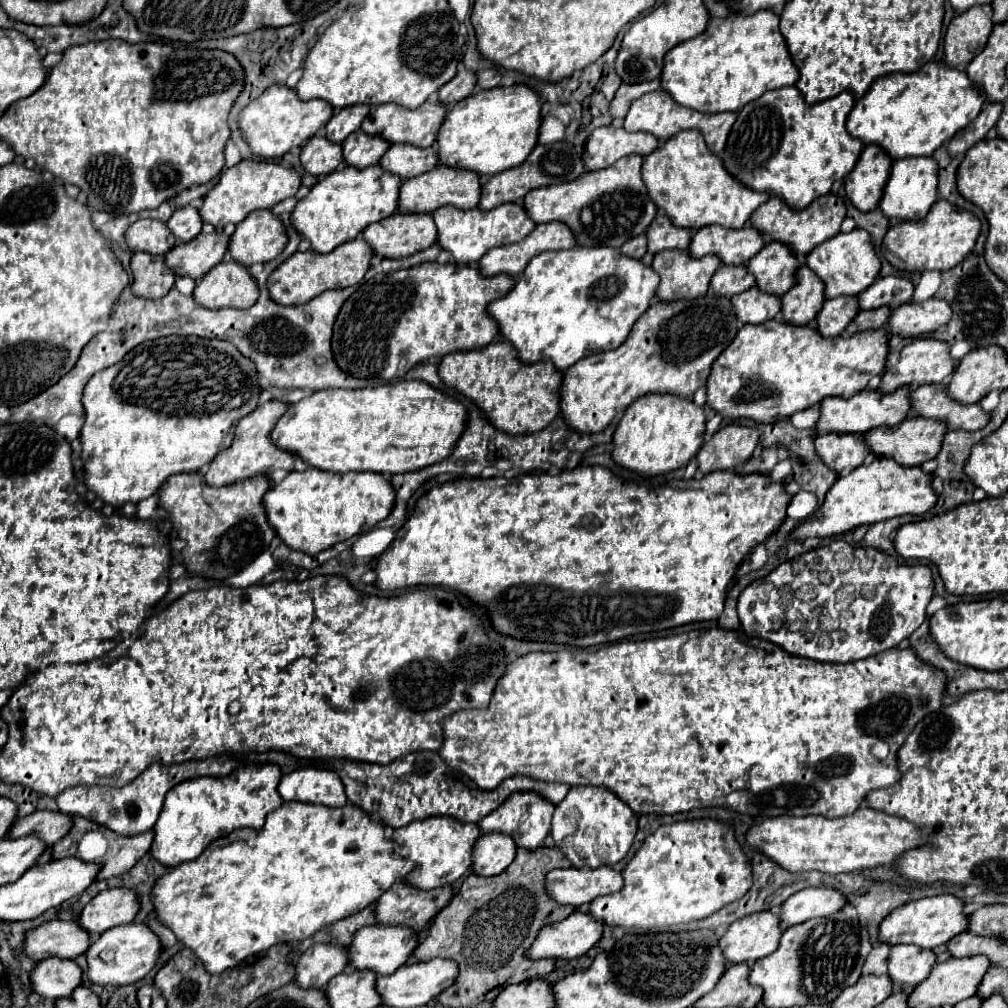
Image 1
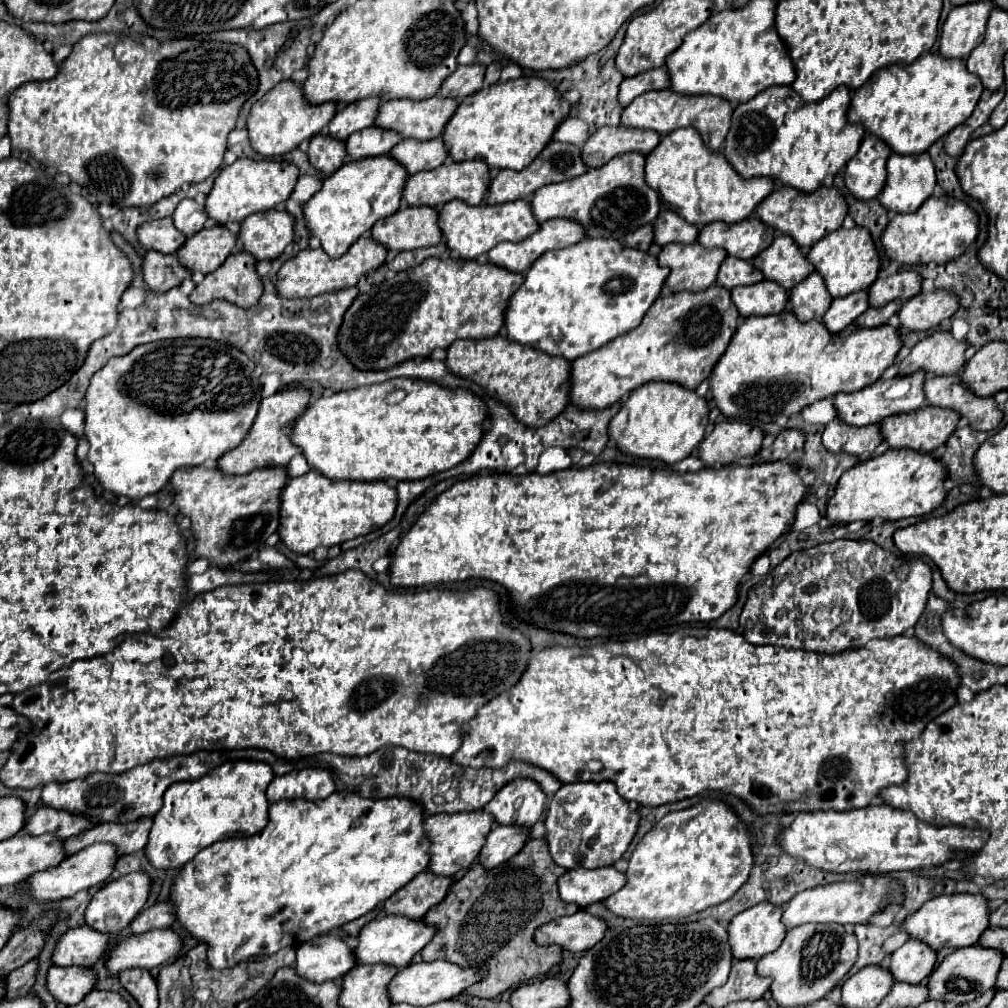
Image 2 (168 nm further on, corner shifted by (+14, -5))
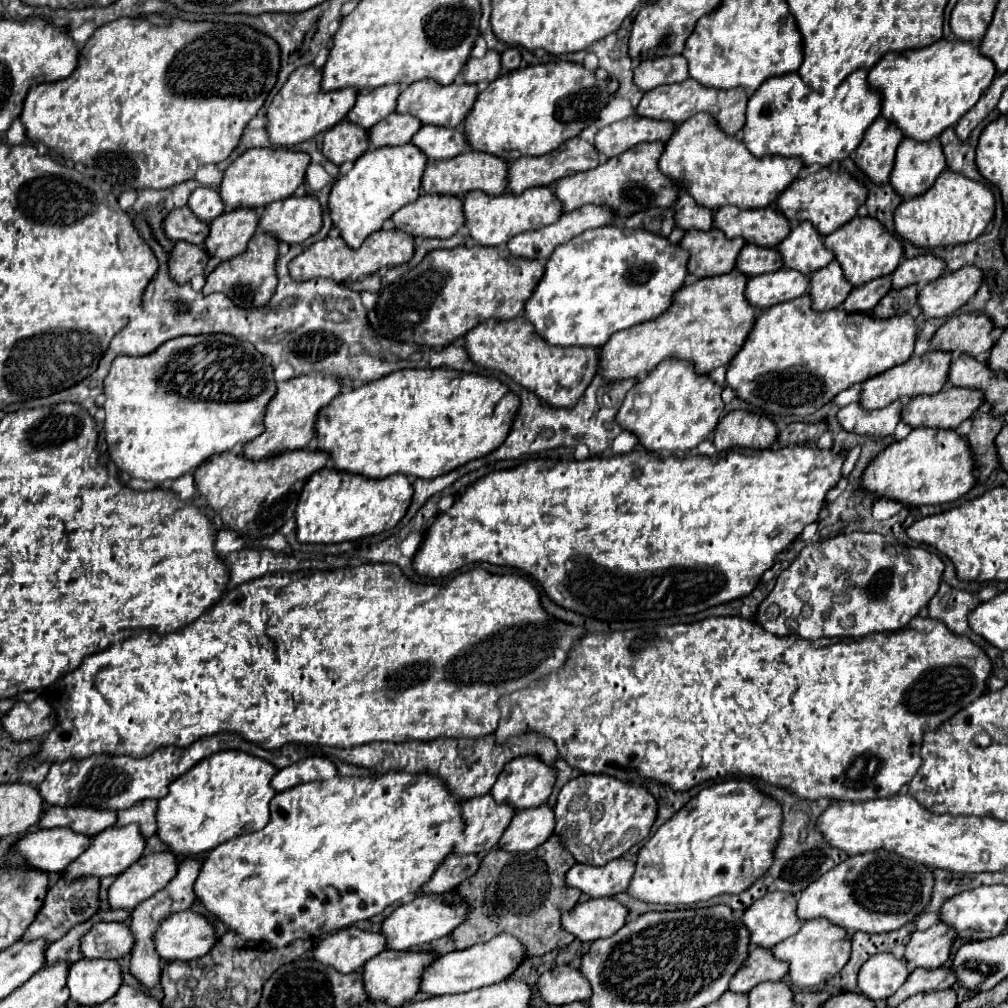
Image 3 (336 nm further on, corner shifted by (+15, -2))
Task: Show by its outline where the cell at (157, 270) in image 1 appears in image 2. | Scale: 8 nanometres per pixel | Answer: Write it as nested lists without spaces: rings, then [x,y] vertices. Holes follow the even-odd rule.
[[[149,251],[143,257],[141,275],[149,291],[155,295],[165,293],[177,287],[185,277],[191,277],[191,273],[177,261],[175,255],[161,255],[157,251]]]

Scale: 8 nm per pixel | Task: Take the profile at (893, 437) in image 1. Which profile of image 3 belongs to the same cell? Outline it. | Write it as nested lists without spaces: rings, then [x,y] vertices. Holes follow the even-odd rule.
[[[948,386],[936,394],[914,396],[904,404],[902,420],[912,428],[930,426],[954,430],[968,420],[984,402],[984,392],[974,388]]]

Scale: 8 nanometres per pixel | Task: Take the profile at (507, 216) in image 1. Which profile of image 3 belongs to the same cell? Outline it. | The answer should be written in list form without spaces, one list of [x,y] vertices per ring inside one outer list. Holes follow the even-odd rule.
[[[550,186],[530,188],[528,192],[522,192],[520,196],[508,196],[508,192],[500,196],[488,196],[486,192],[472,190],[464,198],[464,214],[466,214],[466,228],[470,228],[470,236],[478,244],[506,246],[510,238],[522,232],[538,230],[542,226],[554,224],[562,216],[562,204]]]

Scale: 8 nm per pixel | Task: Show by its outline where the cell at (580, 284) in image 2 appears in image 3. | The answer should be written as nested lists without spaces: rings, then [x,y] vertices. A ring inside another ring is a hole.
[[[602,226],[586,230],[570,242],[558,246],[546,272],[526,304],[524,316],[534,324],[536,332],[554,346],[604,346],[614,332],[658,318],[674,302],[674,292],[684,286],[688,276],[688,252],[672,244],[664,236],[650,230],[630,230],[618,226]]]

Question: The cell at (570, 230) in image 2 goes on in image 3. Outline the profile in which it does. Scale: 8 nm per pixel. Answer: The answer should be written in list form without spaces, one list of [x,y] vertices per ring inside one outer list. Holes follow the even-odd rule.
[[[582,206],[572,212],[564,212],[558,222],[552,226],[544,226],[538,230],[530,230],[526,234],[518,234],[508,242],[508,250],[514,256],[530,258],[530,260],[540,260],[546,262],[556,246],[572,240],[574,236],[582,234],[584,230],[598,228],[598,226],[608,226],[616,220],[608,208],[600,206]]]

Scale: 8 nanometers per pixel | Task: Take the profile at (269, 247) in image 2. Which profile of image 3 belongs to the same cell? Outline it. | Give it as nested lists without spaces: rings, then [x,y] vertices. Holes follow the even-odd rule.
[[[290,196],[266,206],[264,214],[260,216],[260,228],[264,232],[272,232],[280,242],[302,244],[306,238],[314,236],[322,228],[322,206],[314,196]]]

